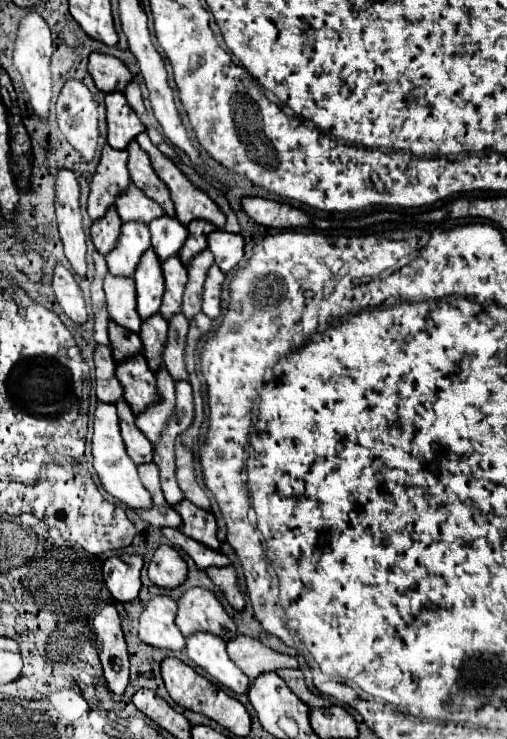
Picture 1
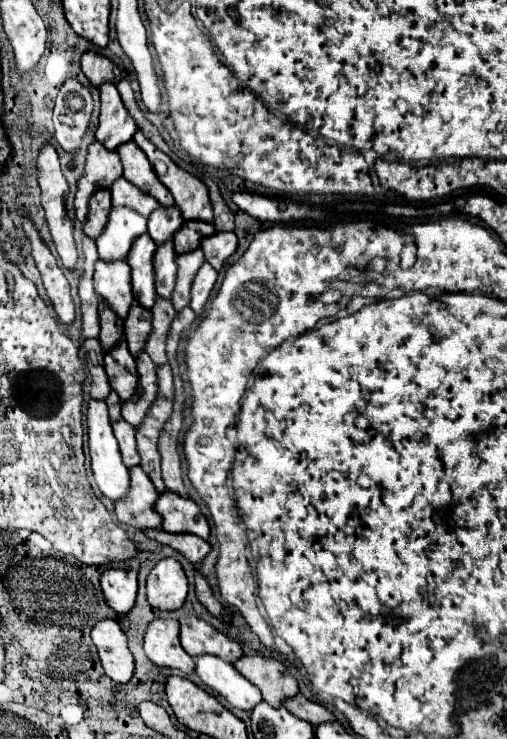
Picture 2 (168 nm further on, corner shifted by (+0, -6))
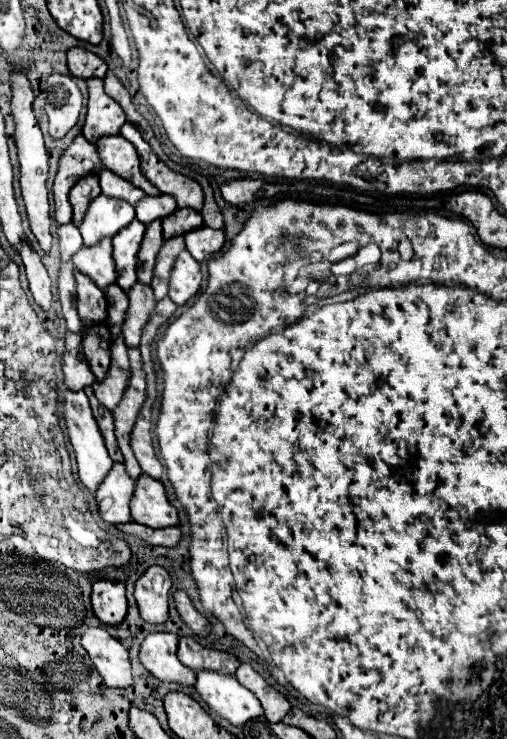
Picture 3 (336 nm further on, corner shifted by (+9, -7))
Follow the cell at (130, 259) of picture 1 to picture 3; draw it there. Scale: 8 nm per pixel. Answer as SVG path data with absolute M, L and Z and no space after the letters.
M100 194L90 202L78 228L84 238L84 244L92 246L104 236L116 236L116 232L126 228L134 218L134 208L126 204L126 200Z

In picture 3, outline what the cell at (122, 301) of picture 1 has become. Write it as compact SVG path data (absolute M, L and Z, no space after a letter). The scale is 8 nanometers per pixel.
M102 238L94 246L82 246L74 256L74 266L90 276L98 288L106 290L108 284L116 280L116 270L114 270L114 260L112 260L112 240Z

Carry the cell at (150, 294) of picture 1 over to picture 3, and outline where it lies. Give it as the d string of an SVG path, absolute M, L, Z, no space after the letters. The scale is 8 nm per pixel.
M132 220L130 226L122 228L114 240L114 262L116 262L116 282L118 286L128 292L130 286L136 282L136 254L140 242L144 238L146 226L140 220Z

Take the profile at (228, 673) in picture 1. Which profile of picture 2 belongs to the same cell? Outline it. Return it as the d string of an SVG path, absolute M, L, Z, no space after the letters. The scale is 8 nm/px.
M197 655L195 657L195 673L201 677L201 681L217 691L221 697L225 697L233 707L237 709L253 709L263 697L259 695L257 687L247 683L235 667L215 655Z

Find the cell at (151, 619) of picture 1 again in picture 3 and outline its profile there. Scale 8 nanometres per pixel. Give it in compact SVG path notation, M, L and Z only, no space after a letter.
M168 632L150 634L140 648L140 662L162 682L176 682L180 686L194 686L196 672L186 668L178 656L178 636Z

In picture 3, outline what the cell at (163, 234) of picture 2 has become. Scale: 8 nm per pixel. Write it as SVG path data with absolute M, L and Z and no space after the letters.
M158 194L158 196L144 196L134 208L136 208L136 218L142 224L150 224L150 222L154 222L158 218L168 216L178 206L176 206L176 200L172 196Z

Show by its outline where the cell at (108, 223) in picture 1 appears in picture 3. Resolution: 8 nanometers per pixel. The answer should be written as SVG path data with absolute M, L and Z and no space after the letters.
M88 174L88 176L82 176L70 190L70 204L72 204L72 210L74 210L74 224L80 222L80 218L84 216L90 200L94 200L96 196L100 194L100 188L98 188L98 174Z

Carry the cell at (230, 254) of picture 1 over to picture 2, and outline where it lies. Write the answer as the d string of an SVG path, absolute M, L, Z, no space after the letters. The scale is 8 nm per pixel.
M215 233L209 239L203 239L201 249L205 253L205 259L221 271L227 259L237 251L237 237L235 233Z

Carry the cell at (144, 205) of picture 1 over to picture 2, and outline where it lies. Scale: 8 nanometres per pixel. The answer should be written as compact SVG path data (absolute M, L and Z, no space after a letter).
M123 177L113 183L111 197L113 197L113 207L129 207L143 217L149 217L159 207L159 203L151 195L139 191Z

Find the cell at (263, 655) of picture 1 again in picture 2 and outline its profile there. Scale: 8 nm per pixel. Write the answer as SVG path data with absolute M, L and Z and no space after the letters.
M243 655L233 665L245 679L249 679L261 691L263 699L271 705L281 705L283 699L299 691L297 679L277 659L263 655Z

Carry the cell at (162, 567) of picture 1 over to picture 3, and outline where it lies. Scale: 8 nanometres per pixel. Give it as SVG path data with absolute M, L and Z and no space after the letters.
M150 566L136 582L134 598L140 618L148 624L162 624L168 620L168 592L170 576L162 566Z

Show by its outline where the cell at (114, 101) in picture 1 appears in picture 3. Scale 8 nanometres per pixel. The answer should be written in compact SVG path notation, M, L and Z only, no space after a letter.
M88 78L88 114L82 134L92 144L102 136L118 134L126 122L124 110L104 92L104 82L100 78Z

